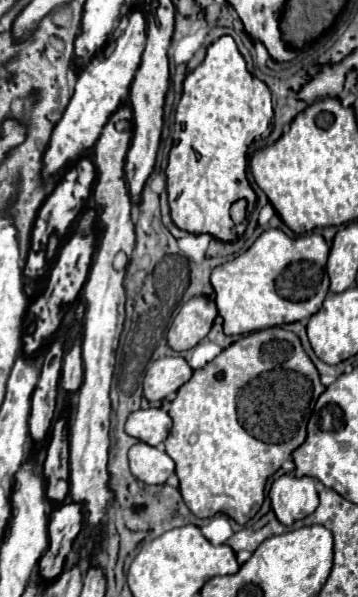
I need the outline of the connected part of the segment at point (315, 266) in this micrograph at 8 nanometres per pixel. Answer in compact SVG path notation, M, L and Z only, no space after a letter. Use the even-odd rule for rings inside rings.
M271 228L243 256L215 268L211 284L225 334L239 336L311 318L321 308L329 290L329 276L325 272L327 256L329 246L320 233L289 238L285 232Z

